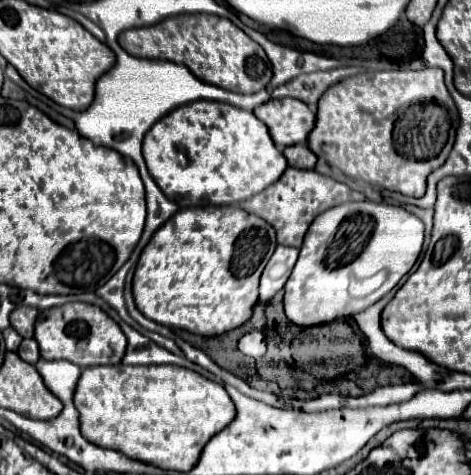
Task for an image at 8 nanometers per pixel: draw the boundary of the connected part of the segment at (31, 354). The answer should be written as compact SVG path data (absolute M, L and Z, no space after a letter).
M23 339L23 343L21 343L17 353L27 363L37 363L39 361L39 345L37 345L35 339Z

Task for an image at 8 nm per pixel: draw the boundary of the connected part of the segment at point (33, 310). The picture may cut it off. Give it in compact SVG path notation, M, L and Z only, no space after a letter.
M17 307L11 313L11 327L15 327L15 331L19 331L21 337L33 337L33 327L35 327L35 319L39 315L37 307Z

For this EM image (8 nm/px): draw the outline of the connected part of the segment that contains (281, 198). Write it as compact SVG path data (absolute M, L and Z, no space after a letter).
M287 167L285 173L267 189L263 189L261 193L257 193L255 197L241 201L239 205L249 211L259 215L261 219L265 219L267 223L273 225L273 229L277 231L277 243L279 245L289 245L289 247L301 247L303 237L309 229L309 225L313 223L313 219L317 215L321 215L323 211L347 203L347 201L363 201L365 195L351 191L349 187L345 187L343 183L325 177L317 171L303 171L303 169L293 169Z

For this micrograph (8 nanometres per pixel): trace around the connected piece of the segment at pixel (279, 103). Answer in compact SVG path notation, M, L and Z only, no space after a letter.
M291 97L269 99L253 113L267 125L271 139L279 147L305 141L309 131L315 127L315 115L309 111L309 107L303 101Z

